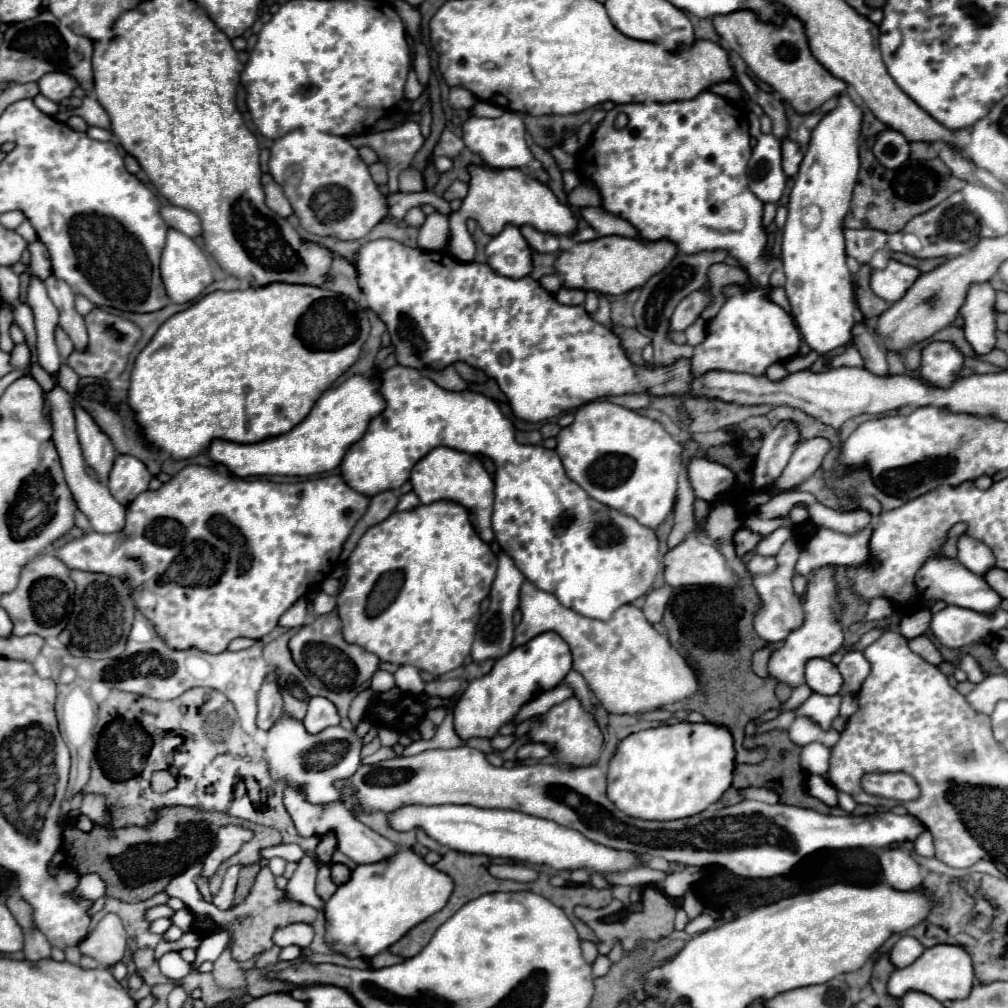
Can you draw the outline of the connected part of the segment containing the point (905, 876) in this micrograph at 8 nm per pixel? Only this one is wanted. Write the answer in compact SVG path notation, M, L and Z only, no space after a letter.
M889 848L879 852L879 864L885 882L895 890L915 890L923 884L917 862L901 848Z

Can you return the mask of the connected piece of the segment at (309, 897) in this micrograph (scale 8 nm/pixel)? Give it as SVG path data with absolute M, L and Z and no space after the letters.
M295 876L293 880L289 880L285 892L289 898L303 902L303 904L309 904L315 910L323 910L323 906L325 906L325 902L315 894L315 878L303 878L303 876L297 878Z

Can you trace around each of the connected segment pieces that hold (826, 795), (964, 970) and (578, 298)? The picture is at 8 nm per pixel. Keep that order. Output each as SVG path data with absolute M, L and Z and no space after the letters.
M809 776L807 792L811 796L823 800L827 806L837 806L837 792L835 792L835 788L823 776Z
M937 944L933 948L927 948L911 966L893 970L887 988L889 988L889 994L895 998L901 998L907 990L917 990L933 996L939 1002L945 1002L945 1000L967 998L973 984L975 984L973 960L967 954L967 950L957 944Z
M561 288L555 298L561 302L561 304L583 304L585 300L585 290L577 290L577 288Z

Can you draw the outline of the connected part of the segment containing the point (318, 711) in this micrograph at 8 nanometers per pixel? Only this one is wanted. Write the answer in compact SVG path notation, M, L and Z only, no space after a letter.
M311 698L309 700L309 708L307 708L307 716L303 718L303 726L309 734L317 734L329 726L337 726L339 724L339 714L337 708L327 700L327 698Z

